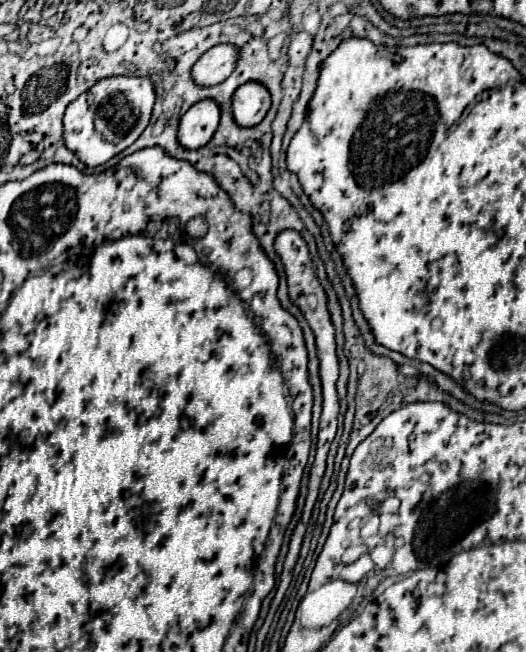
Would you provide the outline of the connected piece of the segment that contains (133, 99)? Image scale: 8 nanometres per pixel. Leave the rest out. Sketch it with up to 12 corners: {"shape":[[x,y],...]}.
{"shape":[[111,76],[73,100],[65,146],[99,166],[149,124],[149,78]]}

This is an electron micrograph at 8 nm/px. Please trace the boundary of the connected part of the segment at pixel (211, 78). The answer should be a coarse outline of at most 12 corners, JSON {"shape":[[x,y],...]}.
{"shape":[[231,44],[207,50],[193,66],[199,86],[223,82],[237,64]]}

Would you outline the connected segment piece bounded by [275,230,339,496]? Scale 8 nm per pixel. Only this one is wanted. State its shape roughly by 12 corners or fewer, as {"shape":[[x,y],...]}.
{"shape":[[295,230],[275,238],[289,298],[315,334],[323,412],[309,496],[337,432],[339,362],[327,296]]}

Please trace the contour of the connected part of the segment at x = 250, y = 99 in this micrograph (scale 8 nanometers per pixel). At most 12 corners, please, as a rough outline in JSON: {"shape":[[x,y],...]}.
{"shape":[[241,84],[231,100],[239,126],[255,126],[271,106],[261,84]]}

